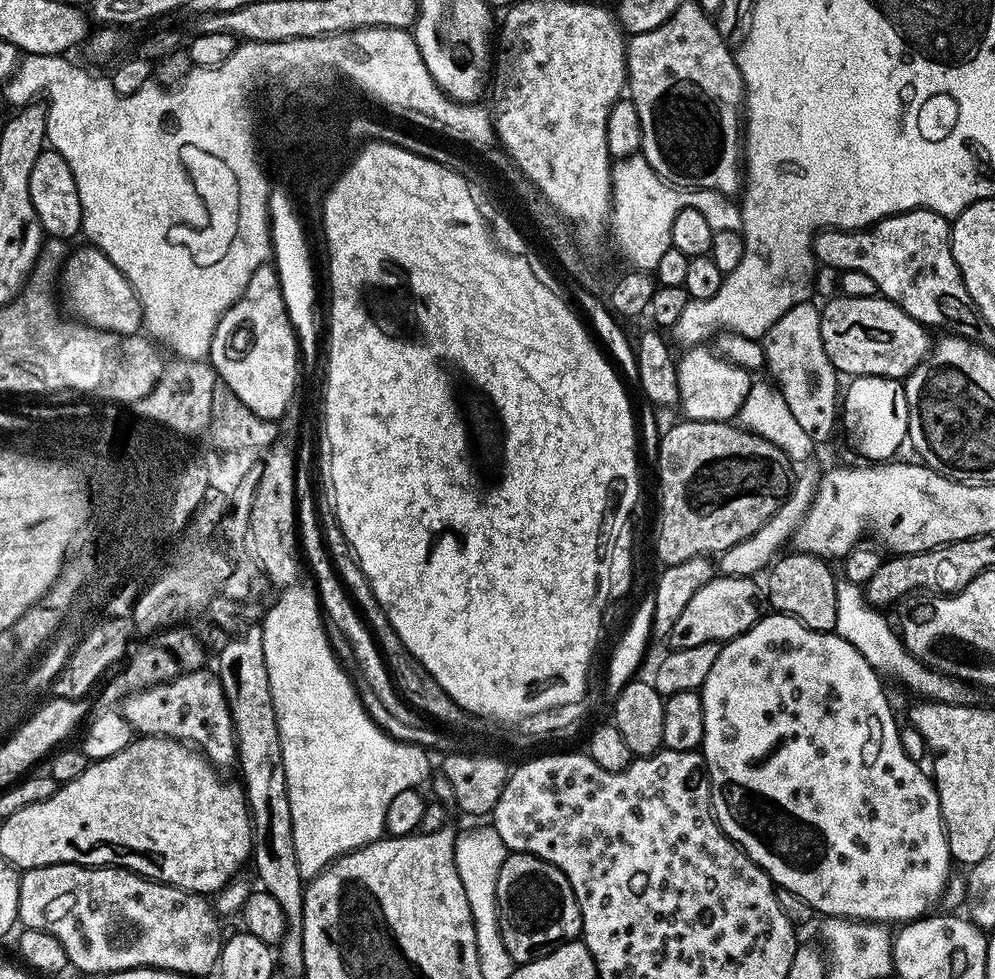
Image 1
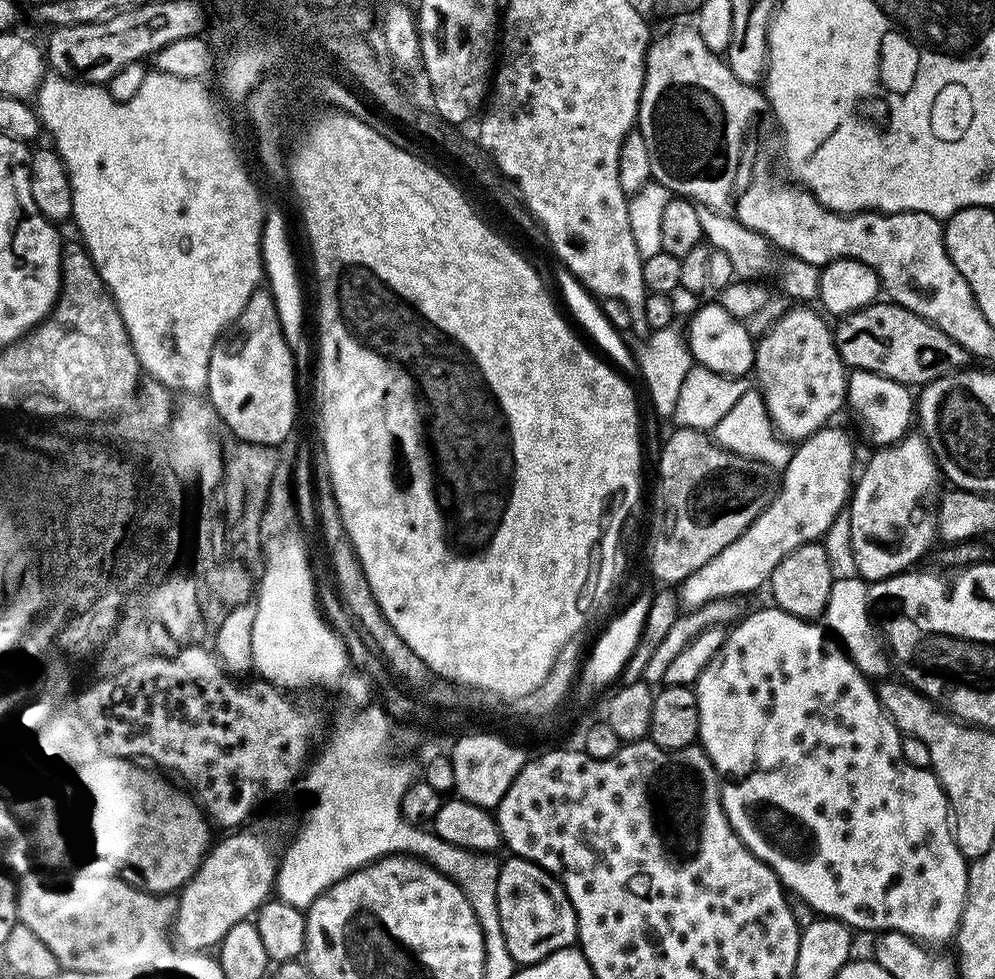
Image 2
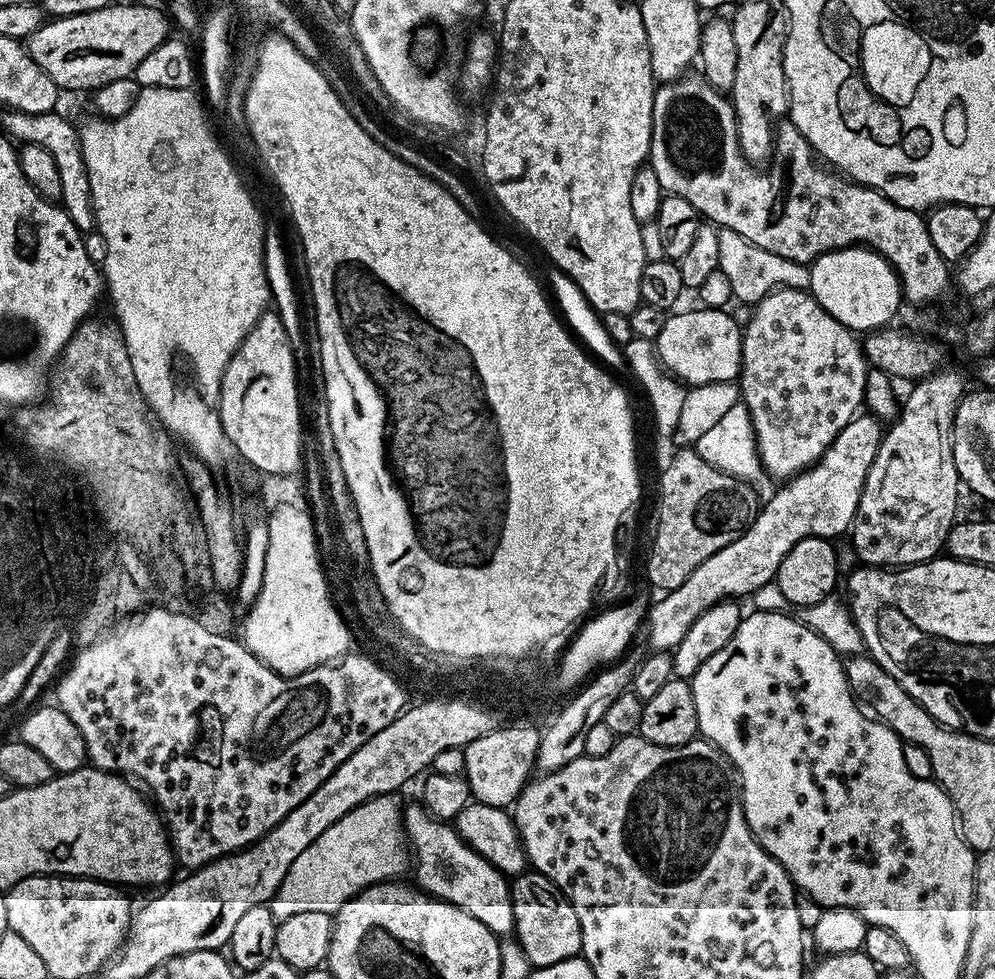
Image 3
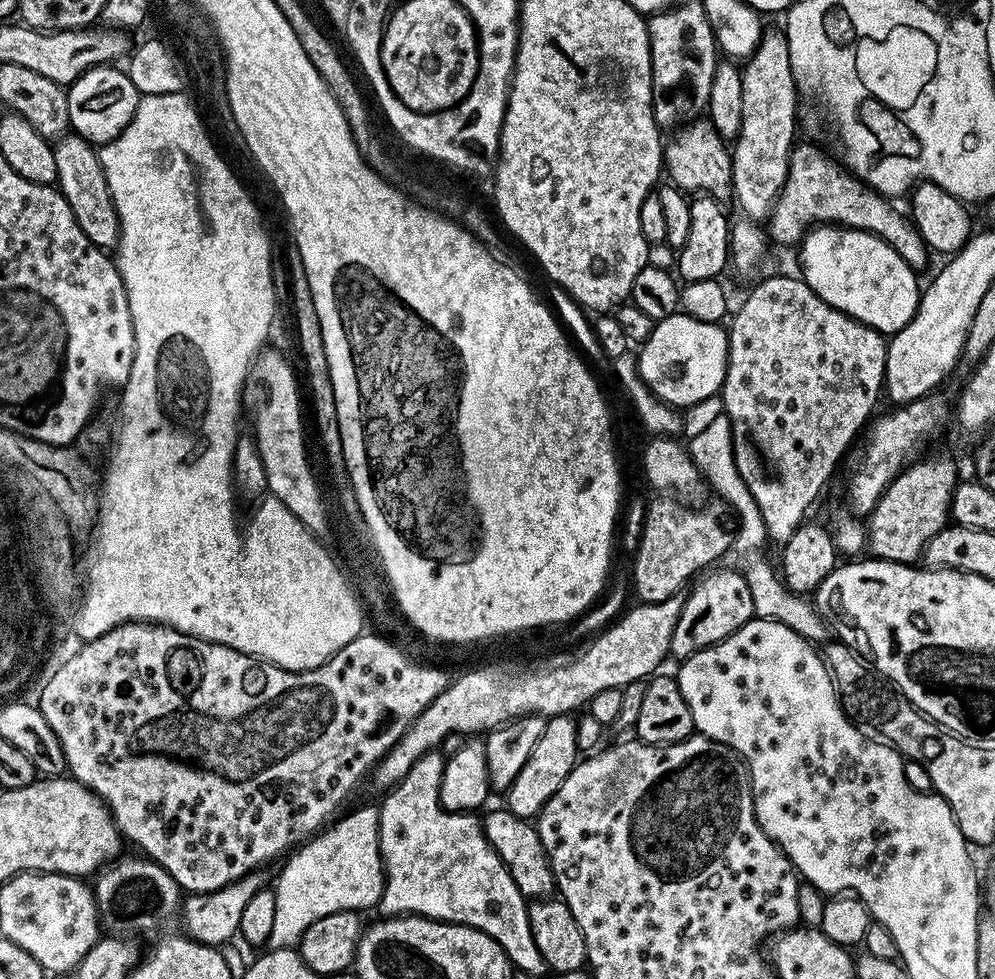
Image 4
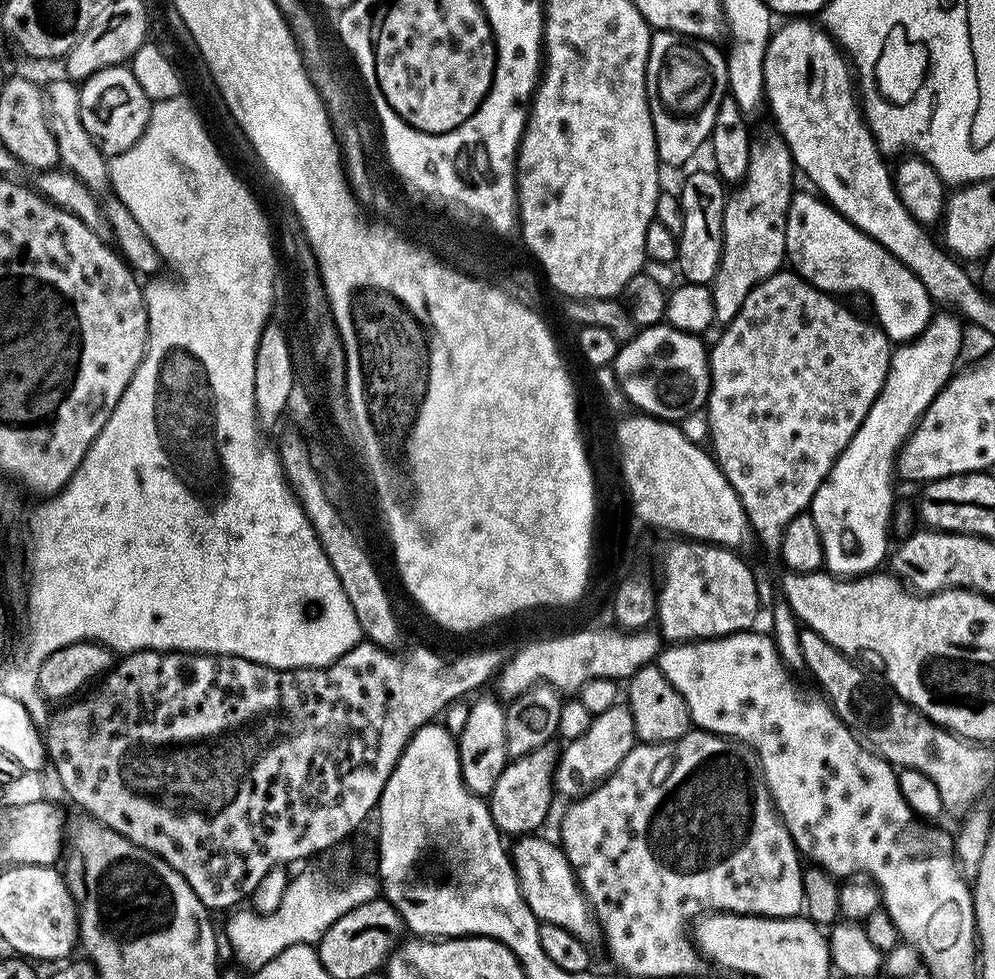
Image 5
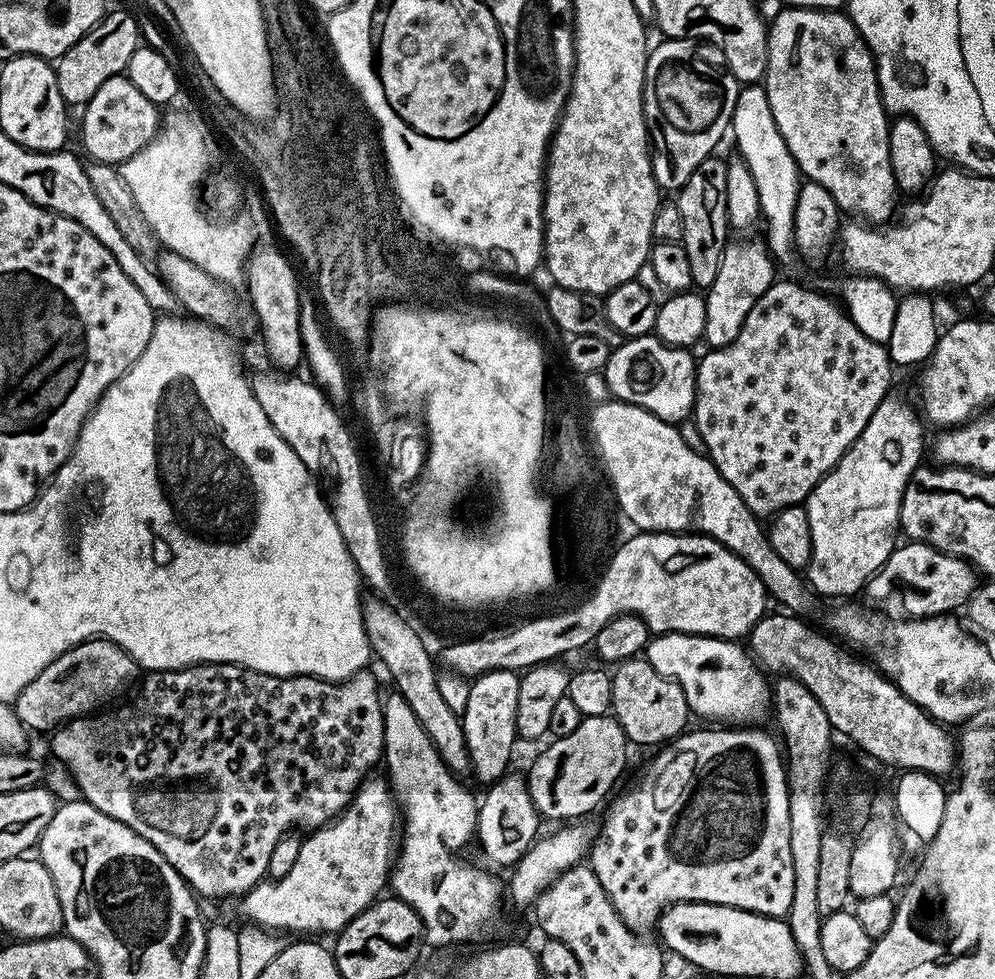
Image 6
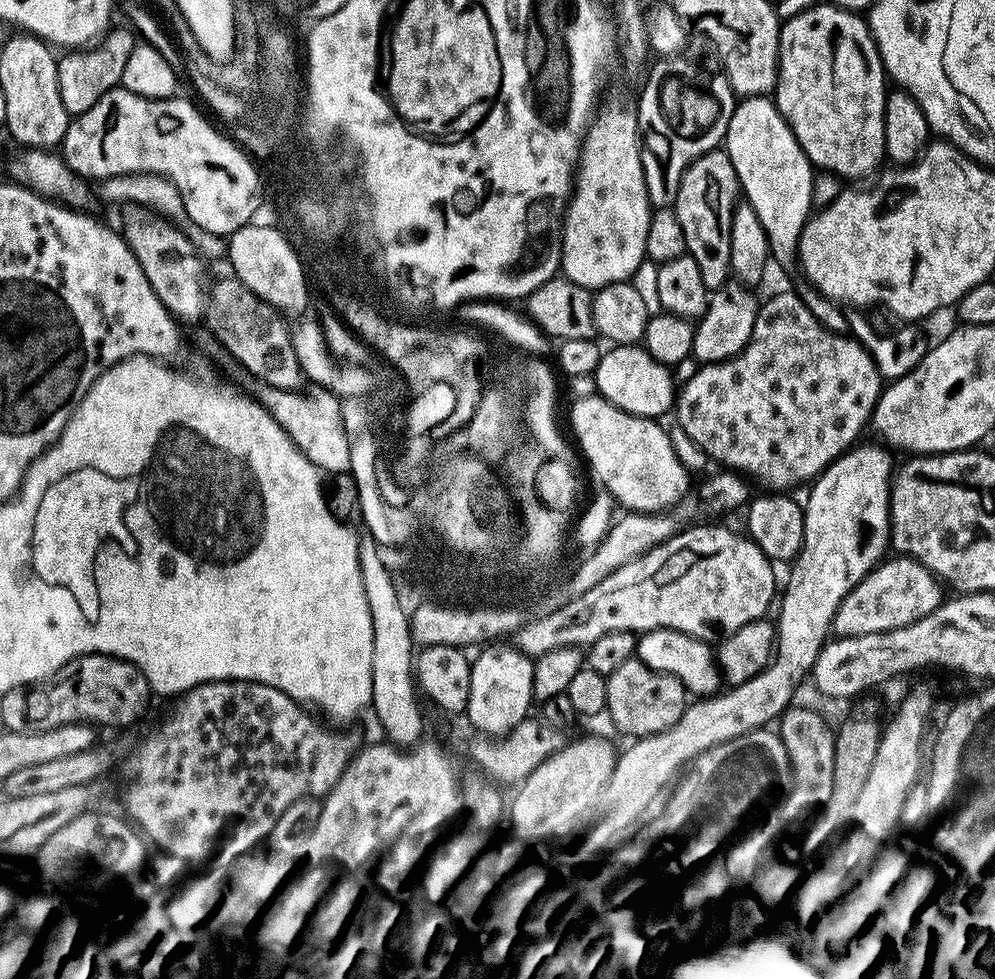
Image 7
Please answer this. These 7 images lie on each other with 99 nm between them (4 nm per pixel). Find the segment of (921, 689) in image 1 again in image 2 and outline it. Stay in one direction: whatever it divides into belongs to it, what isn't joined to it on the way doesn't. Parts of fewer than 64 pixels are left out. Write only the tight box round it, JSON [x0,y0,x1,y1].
[822,575,890,678]

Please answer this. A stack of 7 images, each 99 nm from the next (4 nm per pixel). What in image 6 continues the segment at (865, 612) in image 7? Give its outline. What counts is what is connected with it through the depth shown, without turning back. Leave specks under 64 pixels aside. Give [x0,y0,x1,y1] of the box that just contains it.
[866,542,978,618]

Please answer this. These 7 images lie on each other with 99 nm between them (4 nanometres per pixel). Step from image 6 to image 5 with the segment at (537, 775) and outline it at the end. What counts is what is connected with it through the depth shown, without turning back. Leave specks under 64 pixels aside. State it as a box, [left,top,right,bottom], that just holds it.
[555,702,637,798]

